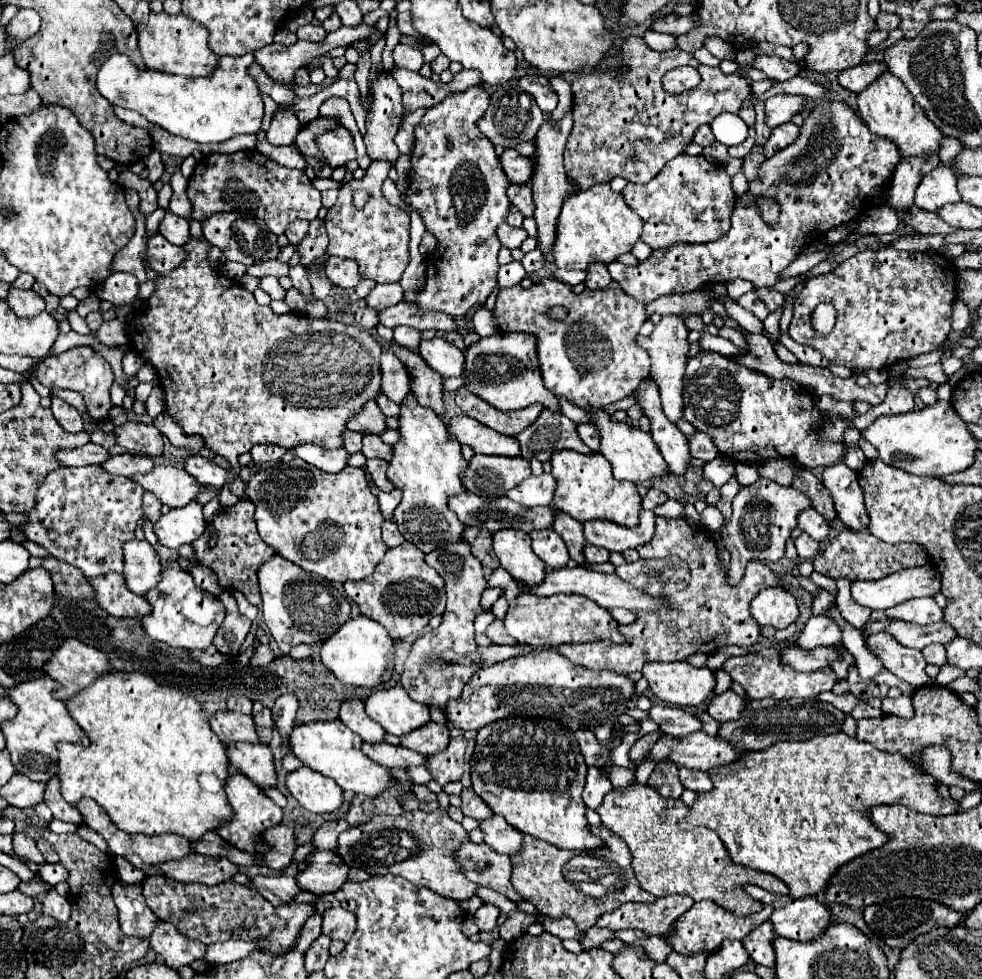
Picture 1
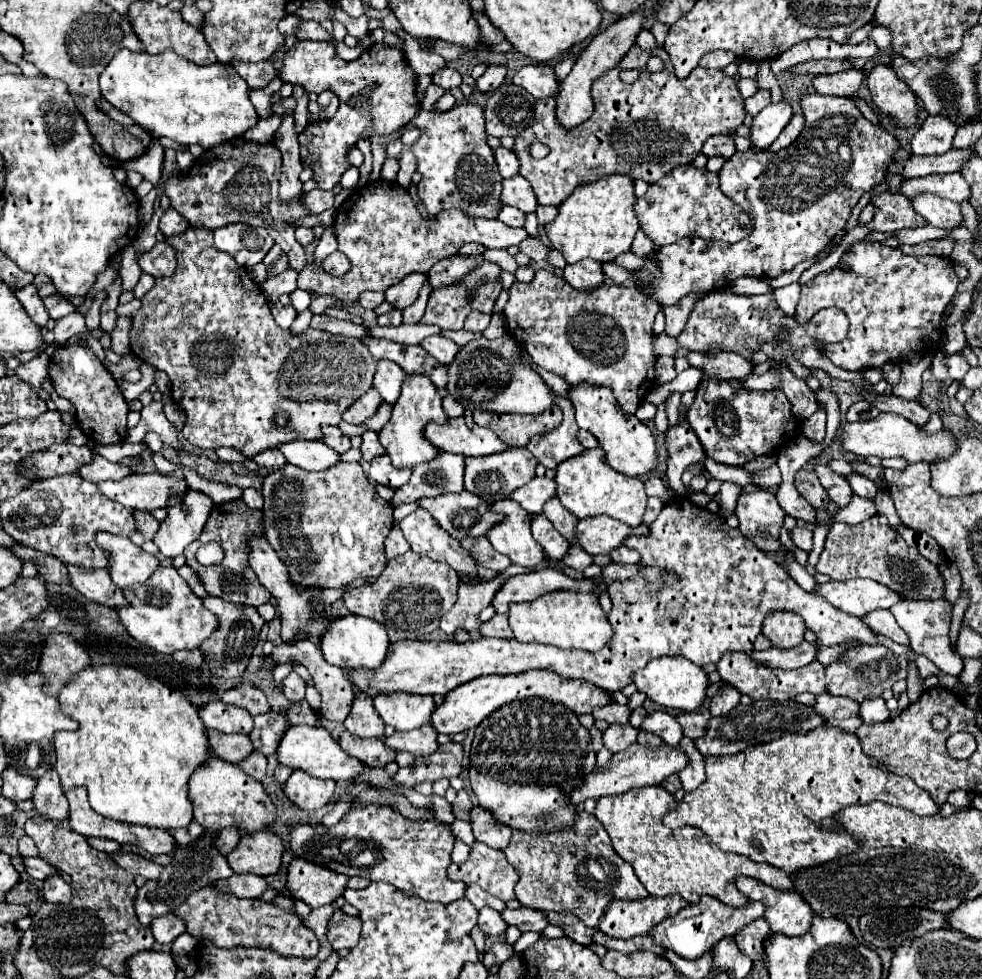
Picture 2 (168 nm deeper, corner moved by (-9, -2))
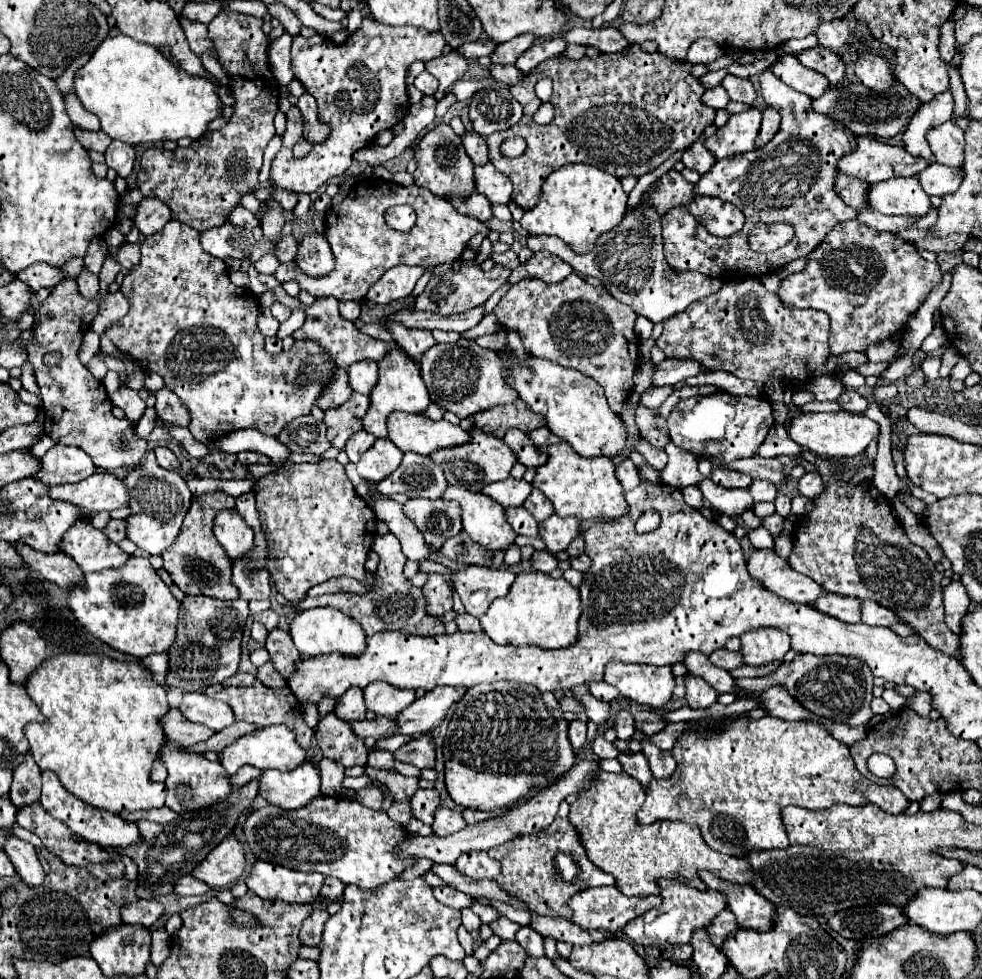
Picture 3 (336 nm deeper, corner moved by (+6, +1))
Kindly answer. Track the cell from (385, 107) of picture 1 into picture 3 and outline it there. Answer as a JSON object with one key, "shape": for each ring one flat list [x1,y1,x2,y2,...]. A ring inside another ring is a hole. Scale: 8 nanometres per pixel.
{"shape":[[363,20,361,28,341,46,321,34,315,34,313,38,295,36,291,46,291,70,305,90,317,98,319,120,327,124,331,132,323,142,311,142,307,156,295,158,293,146,307,138,303,134,304,123,299,109,291,107,286,113,283,146,271,166,275,186,313,194,327,180,341,176,345,164,351,164,355,150,369,144,377,132,393,128,409,112,405,90,407,68,417,60,435,58,443,54,443,50,445,38,441,34,429,34,427,30,413,26,387,26,375,20]]}

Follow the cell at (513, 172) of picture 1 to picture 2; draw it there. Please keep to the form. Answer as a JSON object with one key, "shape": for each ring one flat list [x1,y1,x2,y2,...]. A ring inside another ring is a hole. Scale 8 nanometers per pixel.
{"shape":[[496,147,494,149,494,159,496,159,496,165,498,165,498,171,502,177,514,177,518,175,518,159,516,155,510,151,510,149,504,149,504,147]]}

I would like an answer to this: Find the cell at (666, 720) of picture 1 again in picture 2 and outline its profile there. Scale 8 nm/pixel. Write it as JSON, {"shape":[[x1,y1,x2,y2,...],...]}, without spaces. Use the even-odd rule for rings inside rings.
{"shape":[[666,711,648,713,640,725,640,731,650,731,650,733,662,737,662,741,668,745,676,745,682,739,682,729,680,729,678,721]]}

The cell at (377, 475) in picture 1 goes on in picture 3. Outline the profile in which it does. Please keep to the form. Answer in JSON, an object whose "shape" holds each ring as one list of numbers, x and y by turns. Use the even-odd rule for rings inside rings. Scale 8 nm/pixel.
{"shape":[[377,440,369,450,365,450,357,462,357,472,359,476,371,480,371,482,381,482,387,478,397,466,401,464,403,452,391,442,391,440]]}

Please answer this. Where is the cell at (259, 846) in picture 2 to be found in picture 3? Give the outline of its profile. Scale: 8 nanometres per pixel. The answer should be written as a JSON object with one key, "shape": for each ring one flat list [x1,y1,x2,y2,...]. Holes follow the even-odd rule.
{"shape":[[229,834,219,846,215,846,209,856,191,872,191,876,205,880,205,884,219,888,233,884,245,870,245,850,239,840]]}

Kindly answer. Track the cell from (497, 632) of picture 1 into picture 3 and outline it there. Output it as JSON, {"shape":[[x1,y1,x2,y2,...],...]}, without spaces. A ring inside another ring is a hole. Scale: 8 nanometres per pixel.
{"shape":[[459,614,457,618,455,618,455,622,457,622,457,626,459,626,459,630,461,632,481,632,483,628,481,628,481,622,477,620,477,618,473,618,471,614]]}

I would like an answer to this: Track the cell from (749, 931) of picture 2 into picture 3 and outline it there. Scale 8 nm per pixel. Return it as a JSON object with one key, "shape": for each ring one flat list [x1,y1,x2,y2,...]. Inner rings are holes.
{"shape":[[725,910,725,914,719,914,713,920,713,926,709,926,709,936,717,948,723,948,723,942,729,934,737,932,739,924,735,920,735,914,731,910]]}

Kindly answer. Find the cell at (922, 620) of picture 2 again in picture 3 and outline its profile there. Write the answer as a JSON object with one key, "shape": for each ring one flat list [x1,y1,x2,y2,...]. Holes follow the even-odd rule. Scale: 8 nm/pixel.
{"shape":[[865,600,863,602,863,606,861,606,861,620,863,620,863,624,885,626,885,628,889,628,895,622,901,622,901,618,893,610,885,608,885,606,881,606,881,604,873,602,873,600]]}

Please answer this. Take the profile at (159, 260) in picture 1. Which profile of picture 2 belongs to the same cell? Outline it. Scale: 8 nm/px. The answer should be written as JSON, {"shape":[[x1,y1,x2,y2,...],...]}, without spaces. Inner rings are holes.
{"shape":[[160,241,138,259,138,265,152,277,168,277,176,269,176,253,170,245]]}

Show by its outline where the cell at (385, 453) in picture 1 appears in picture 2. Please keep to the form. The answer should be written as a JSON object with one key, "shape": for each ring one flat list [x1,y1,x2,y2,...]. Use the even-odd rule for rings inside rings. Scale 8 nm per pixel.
{"shape":[[366,431,366,433,362,435,362,447,360,447,360,451,362,451,362,457,364,457,366,461,372,461,374,457,386,453,386,449,384,449,384,447,380,445,380,441,378,441,378,433,376,433,376,431]]}

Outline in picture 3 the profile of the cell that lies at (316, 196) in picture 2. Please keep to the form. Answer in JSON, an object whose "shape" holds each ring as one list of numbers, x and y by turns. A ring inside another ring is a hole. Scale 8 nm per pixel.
{"shape":[[277,188,271,198,277,198,277,202,281,202,281,206,283,206,285,210,293,210,293,208,297,206,297,194,295,194,295,192,289,192,289,190]]}

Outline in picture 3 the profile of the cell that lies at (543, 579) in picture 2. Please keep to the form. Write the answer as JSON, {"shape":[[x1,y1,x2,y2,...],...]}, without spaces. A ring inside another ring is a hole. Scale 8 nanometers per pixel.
{"shape":[[467,566,463,570,453,570,453,584,461,596,465,610,481,618,489,604,505,596,511,584,515,582,517,574,507,568,481,568,481,566]]}

